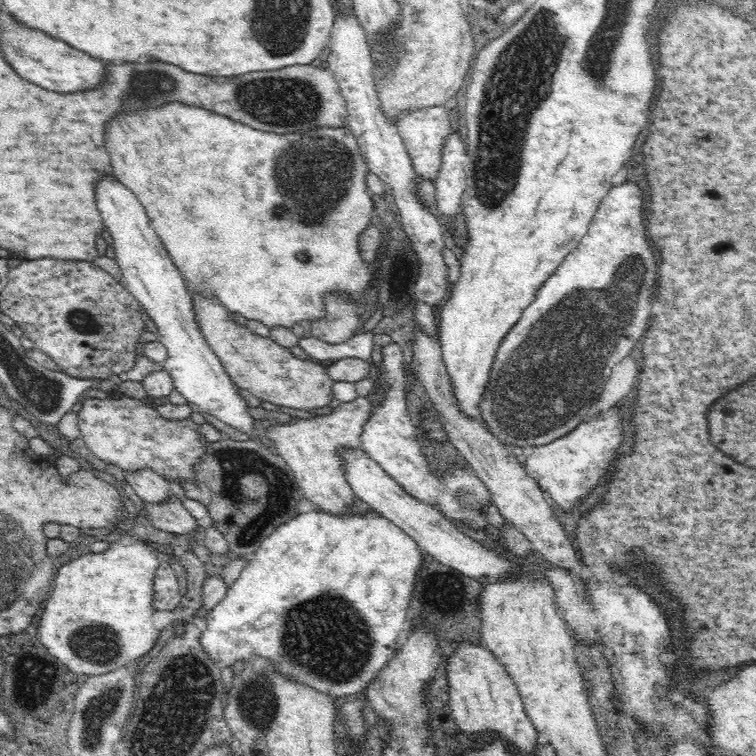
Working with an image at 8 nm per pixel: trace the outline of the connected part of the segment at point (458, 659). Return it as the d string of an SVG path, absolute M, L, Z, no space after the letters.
M461 640L457 649L448 653L448 659L444 666L444 682L450 682L450 706L454 712L454 718L458 720L460 728L466 734L482 734L492 732L506 740L510 740L522 754L528 754L530 750L537 750L536 725L528 716L525 716L524 701L520 698L520 691L516 688L516 681L509 676L508 669L501 664L498 657L493 656L485 646L480 646L478 640Z

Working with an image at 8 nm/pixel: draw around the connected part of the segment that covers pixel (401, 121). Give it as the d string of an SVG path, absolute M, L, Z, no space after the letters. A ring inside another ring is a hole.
M432 106L398 116L395 128L400 133L400 137L404 139L404 144L408 149L409 156L412 157L412 166L417 176L424 177L424 180L434 180L440 172L443 146L453 127L452 122L450 122L450 114L452 114L451 107Z

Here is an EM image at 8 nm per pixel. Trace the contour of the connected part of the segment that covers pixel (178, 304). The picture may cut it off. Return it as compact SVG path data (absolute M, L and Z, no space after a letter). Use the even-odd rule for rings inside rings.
M104 174L104 178L96 182L96 190L98 210L102 212L103 222L106 224L104 231L112 237L110 248L118 254L116 262L120 264L122 274L128 282L128 291L150 313L156 324L162 326L162 342L170 350L172 358L166 362L166 371L172 377L175 390L187 402L198 404L202 412L208 412L248 434L256 432L254 428L250 430L250 426L254 426L254 419L250 417L242 397L238 398L236 394L237 384L232 382L196 324L193 296L184 284L184 275L180 274L180 269L176 268L173 259L168 258L168 252L164 250L158 233L150 226L150 218L146 216L144 206L130 188L122 186L118 178L110 174Z

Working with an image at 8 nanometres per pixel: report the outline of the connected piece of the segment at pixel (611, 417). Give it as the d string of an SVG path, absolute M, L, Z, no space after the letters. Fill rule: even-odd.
M612 410L604 418L598 418L580 430L568 430L568 434L560 434L560 438L552 438L552 442L538 446L534 456L526 462L526 470L531 478L537 479L541 490L546 490L562 508L572 508L574 502L589 495L592 488L598 486L598 480L602 480L602 470L608 468L622 444L618 438L622 438L618 410Z

